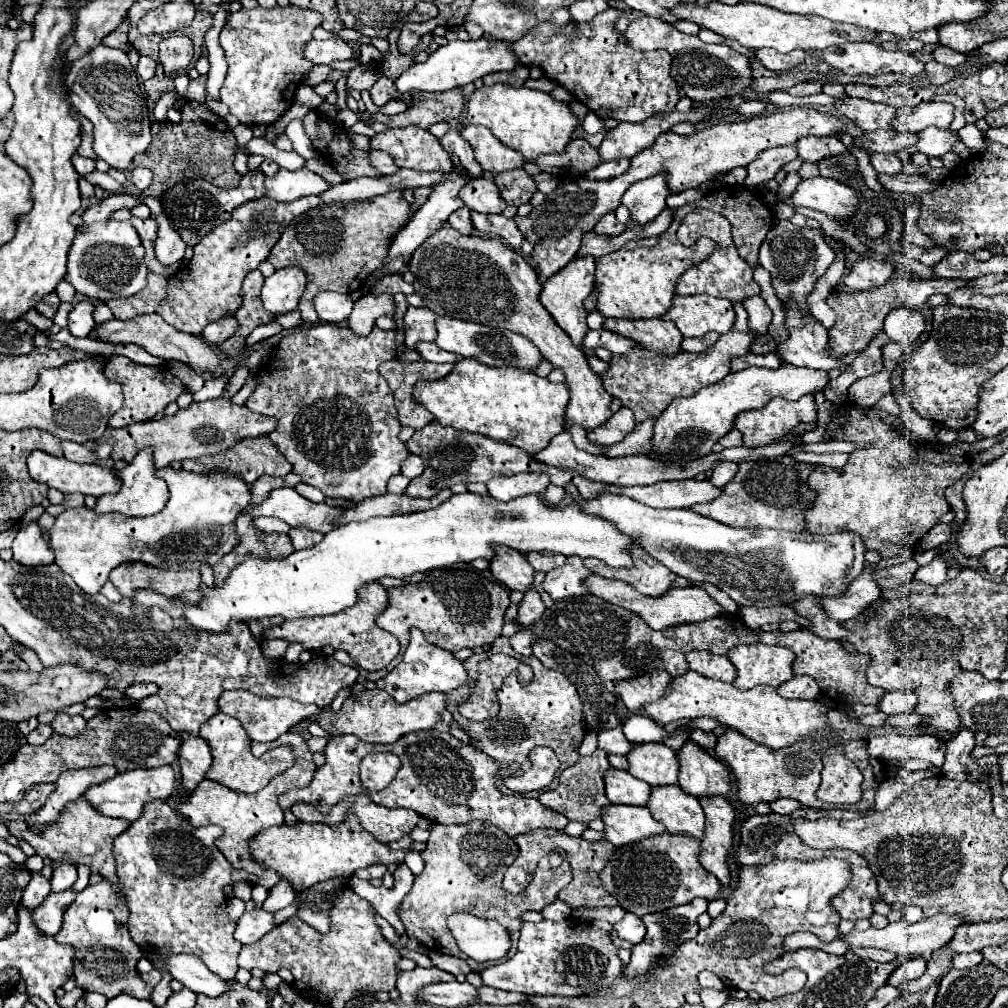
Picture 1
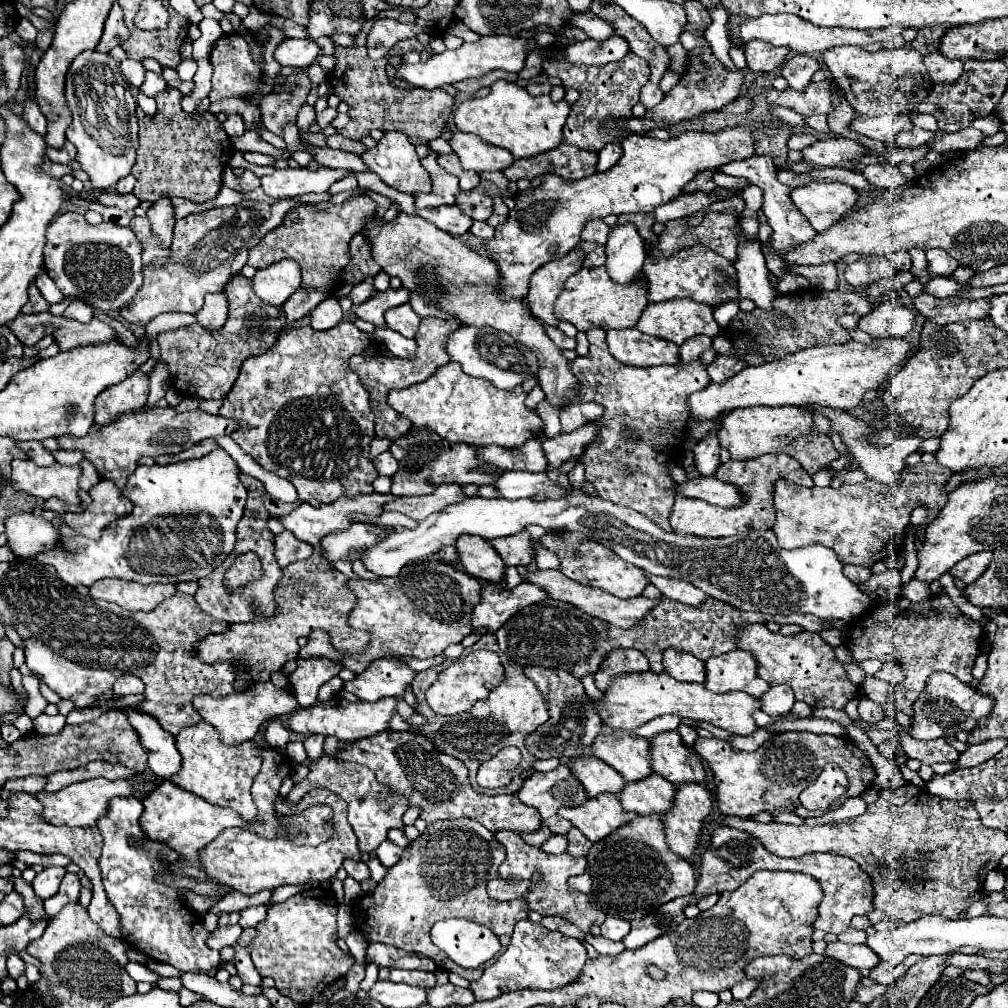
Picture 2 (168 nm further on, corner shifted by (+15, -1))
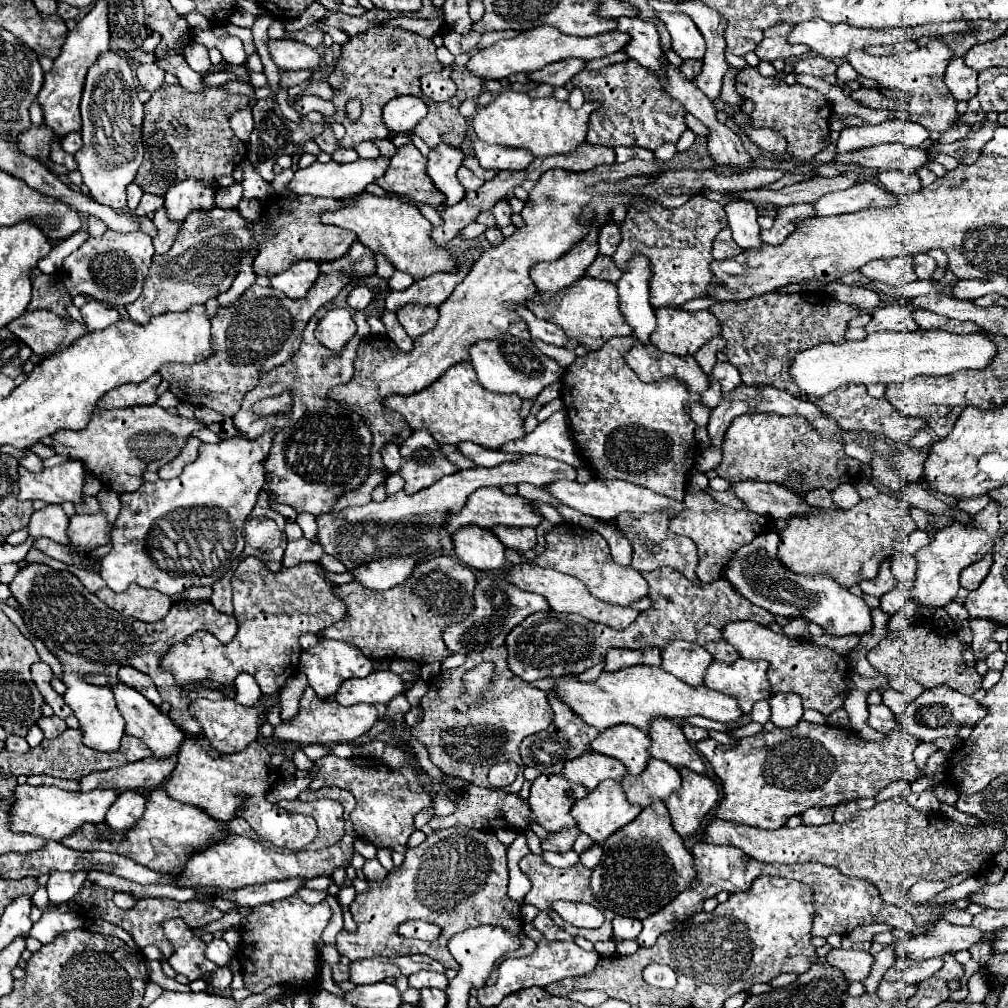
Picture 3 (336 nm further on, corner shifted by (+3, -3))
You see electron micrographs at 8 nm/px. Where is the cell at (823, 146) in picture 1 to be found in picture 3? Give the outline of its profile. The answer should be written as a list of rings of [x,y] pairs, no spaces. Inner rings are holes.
[[[891,143],[891,145],[861,149],[847,155],[835,155],[835,161],[845,165],[863,165],[869,169],[917,173],[917,169],[925,167],[931,161],[931,157],[925,147],[905,147]]]

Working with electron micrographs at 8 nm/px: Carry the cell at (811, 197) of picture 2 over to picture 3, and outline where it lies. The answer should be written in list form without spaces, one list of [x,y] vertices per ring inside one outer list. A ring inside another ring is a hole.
[[[863,181],[845,191],[823,195],[819,201],[815,201],[815,215],[843,215],[871,207],[893,207],[895,203],[897,199],[893,193],[871,181]]]

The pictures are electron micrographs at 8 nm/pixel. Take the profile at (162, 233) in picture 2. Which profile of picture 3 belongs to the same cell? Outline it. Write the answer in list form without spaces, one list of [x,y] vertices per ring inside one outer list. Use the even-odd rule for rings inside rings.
[[[185,179],[165,193],[165,209],[173,221],[183,221],[191,211],[209,211],[215,207],[215,187]]]

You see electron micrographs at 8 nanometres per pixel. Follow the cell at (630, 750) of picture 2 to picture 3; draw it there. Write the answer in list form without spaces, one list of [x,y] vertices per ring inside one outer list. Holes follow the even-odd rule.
[[[609,727],[591,741],[591,749],[619,759],[631,775],[639,775],[649,761],[649,735],[637,727]]]

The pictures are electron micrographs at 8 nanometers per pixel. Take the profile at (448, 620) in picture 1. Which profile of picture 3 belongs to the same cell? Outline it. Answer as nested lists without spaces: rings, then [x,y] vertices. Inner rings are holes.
[[[433,555],[421,559],[413,567],[413,575],[397,587],[387,591],[369,591],[357,581],[335,587],[335,595],[347,603],[345,619],[327,627],[323,635],[327,639],[341,639],[357,645],[369,659],[405,659],[415,663],[443,661],[451,653],[447,651],[441,633],[447,625],[463,621],[473,611],[473,587],[475,575],[449,555]]]

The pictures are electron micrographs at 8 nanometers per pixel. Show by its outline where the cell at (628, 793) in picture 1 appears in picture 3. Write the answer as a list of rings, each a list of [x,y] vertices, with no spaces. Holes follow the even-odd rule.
[[[589,751],[575,759],[569,759],[563,765],[563,777],[587,787],[589,791],[595,789],[603,779],[621,781],[625,777],[625,765],[613,757]]]

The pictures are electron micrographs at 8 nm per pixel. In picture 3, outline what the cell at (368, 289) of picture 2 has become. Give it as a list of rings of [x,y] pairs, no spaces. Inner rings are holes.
[[[359,285],[359,287],[355,287],[355,289],[349,293],[347,305],[349,305],[351,309],[355,309],[355,311],[363,311],[363,309],[371,303],[371,299],[373,299],[373,291]]]

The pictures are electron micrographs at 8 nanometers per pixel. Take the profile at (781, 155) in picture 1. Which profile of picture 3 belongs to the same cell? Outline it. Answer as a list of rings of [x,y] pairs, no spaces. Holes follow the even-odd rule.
[[[745,67],[735,73],[735,89],[741,97],[753,101],[753,127],[769,127],[777,129],[787,139],[787,153],[799,163],[811,163],[819,151],[829,145],[829,115],[831,107],[827,99],[803,85],[787,85],[775,77],[763,77],[757,69]]]

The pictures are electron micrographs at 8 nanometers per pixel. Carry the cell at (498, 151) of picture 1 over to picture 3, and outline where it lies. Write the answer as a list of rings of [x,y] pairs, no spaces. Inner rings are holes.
[[[475,141],[475,155],[485,169],[495,169],[495,171],[521,171],[525,169],[535,157],[527,149],[509,149],[509,147],[499,147],[499,145],[487,145],[483,141]]]

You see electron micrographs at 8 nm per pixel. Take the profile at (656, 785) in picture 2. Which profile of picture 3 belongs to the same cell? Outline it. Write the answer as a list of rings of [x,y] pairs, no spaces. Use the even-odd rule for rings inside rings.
[[[653,757],[649,759],[641,775],[627,775],[621,781],[627,799],[641,807],[651,805],[657,799],[665,801],[679,785],[681,785],[679,771],[675,767],[669,767],[669,763]]]

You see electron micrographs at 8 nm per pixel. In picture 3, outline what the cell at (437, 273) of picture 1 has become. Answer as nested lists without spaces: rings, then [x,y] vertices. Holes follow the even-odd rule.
[[[361,193],[351,199],[343,199],[343,207],[335,211],[325,211],[319,215],[321,223],[331,223],[343,229],[351,229],[359,235],[359,241],[375,253],[385,255],[395,269],[413,275],[415,279],[429,277],[433,273],[453,273],[457,271],[455,259],[449,251],[437,247],[431,239],[431,223],[419,213],[413,203],[401,201],[397,197],[377,197],[371,193]]]

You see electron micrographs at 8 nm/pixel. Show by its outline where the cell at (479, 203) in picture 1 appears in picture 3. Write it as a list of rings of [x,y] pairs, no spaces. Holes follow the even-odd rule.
[[[507,201],[495,203],[493,209],[491,209],[491,213],[493,213],[495,219],[497,219],[497,227],[507,227],[507,225],[511,223],[511,215],[513,215],[513,211],[511,211],[511,207],[509,207]]]

